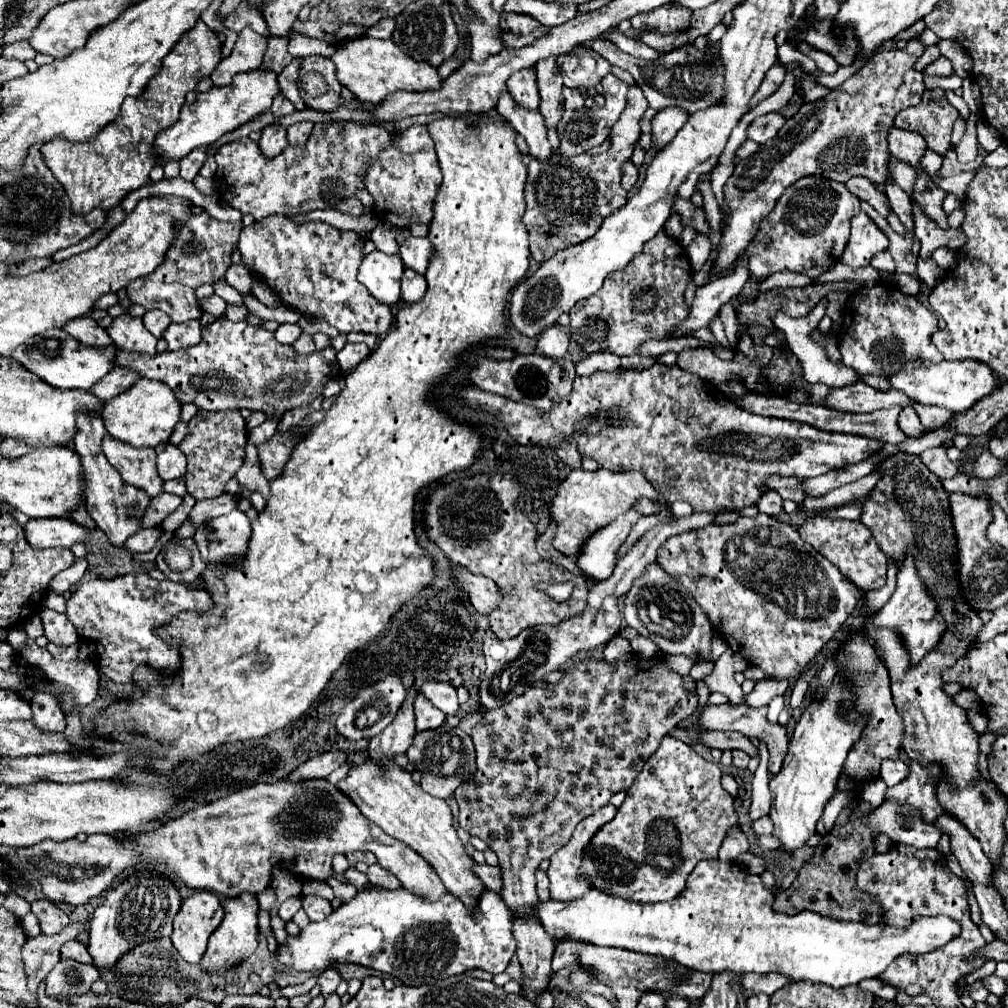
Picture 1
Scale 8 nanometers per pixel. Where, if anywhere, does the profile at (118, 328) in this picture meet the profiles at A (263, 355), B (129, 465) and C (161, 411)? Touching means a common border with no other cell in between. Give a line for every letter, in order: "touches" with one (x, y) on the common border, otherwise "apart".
A: touches (137, 352)
B: apart
C: apart

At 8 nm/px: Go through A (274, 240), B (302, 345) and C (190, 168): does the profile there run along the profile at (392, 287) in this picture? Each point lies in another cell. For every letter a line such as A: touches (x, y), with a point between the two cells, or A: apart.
A: touches (367, 288)
B: apart
C: apart

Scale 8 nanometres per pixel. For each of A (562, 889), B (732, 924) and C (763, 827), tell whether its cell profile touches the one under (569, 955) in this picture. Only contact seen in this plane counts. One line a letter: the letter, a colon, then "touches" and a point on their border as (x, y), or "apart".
A: apart
B: touches (572, 939)
C: apart

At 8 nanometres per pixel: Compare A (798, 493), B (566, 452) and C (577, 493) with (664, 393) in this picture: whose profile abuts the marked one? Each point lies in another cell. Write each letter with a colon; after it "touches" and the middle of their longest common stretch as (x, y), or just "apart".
A: touches (781, 476)
B: touches (574, 445)
C: touches (639, 472)

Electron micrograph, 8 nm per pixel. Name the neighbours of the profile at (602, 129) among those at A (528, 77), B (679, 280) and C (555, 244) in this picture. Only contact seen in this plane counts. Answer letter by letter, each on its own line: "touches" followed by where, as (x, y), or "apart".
A: apart
B: apart
C: touches (621, 112)

